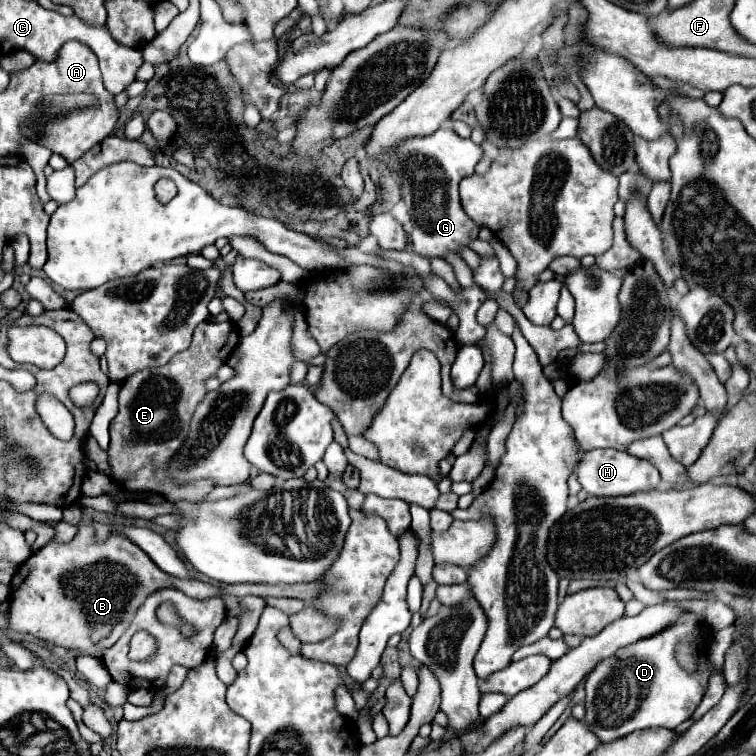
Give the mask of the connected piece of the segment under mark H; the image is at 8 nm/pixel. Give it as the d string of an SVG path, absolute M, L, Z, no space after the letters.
M594 449L584 453L580 465L576 467L578 481L588 495L614 497L614 495L632 495L638 491L652 491L660 485L660 475L654 465L644 459L636 459L626 451L614 449Z

